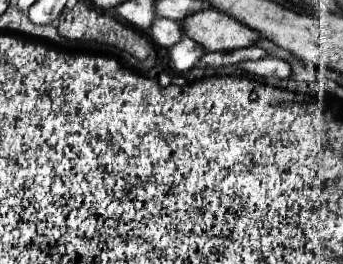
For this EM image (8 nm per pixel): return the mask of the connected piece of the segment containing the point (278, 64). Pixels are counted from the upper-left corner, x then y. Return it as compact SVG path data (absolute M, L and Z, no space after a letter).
M265 57L265 59L259 59L259 61L243 61L239 67L253 73L253 75L259 75L259 77L285 79L285 77L291 75L289 63L275 59L275 57Z

